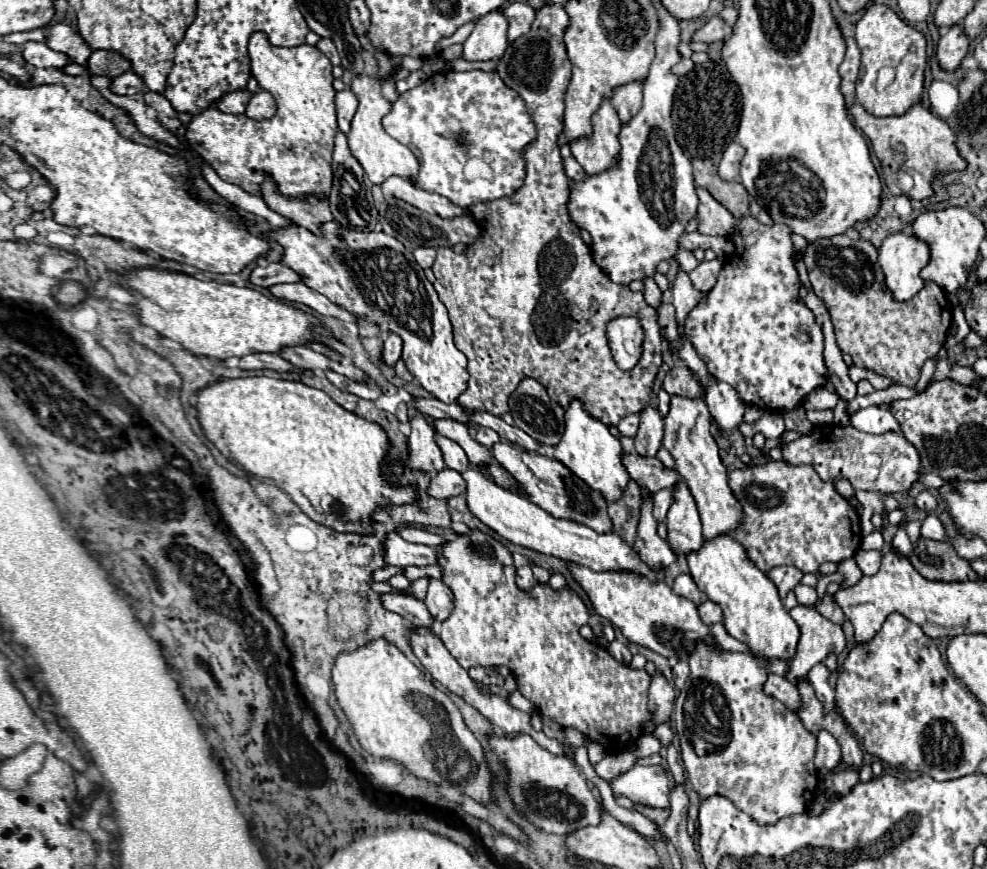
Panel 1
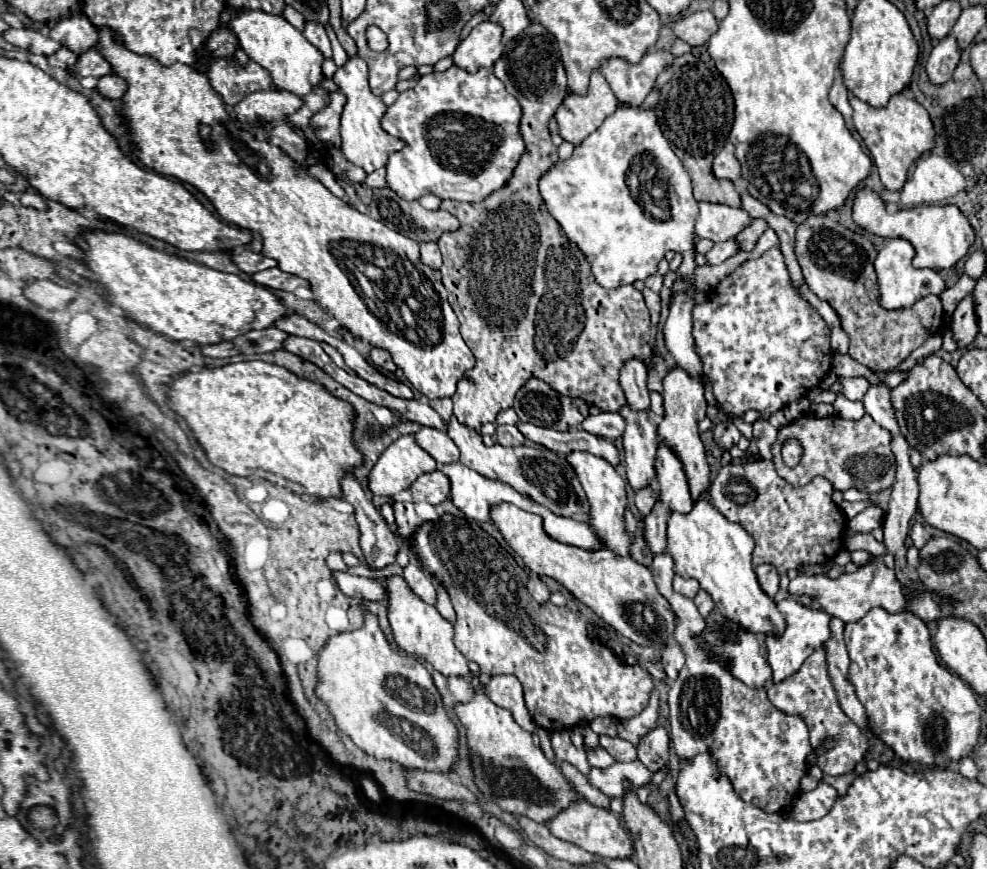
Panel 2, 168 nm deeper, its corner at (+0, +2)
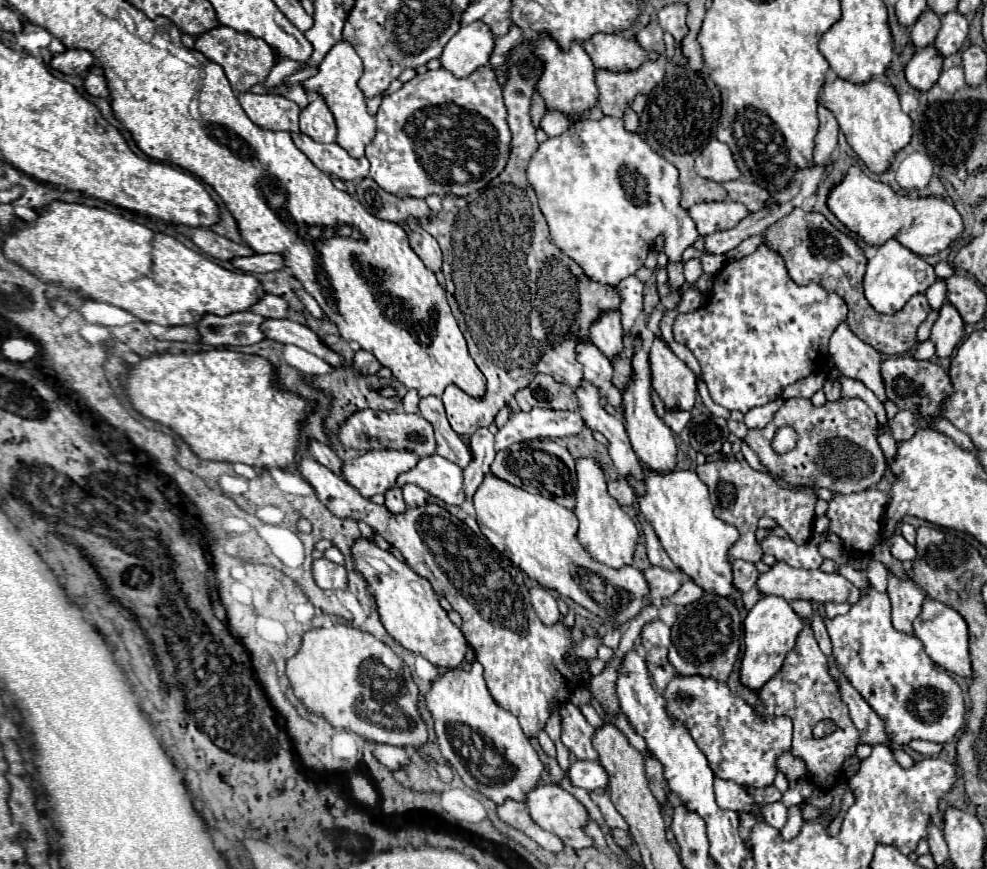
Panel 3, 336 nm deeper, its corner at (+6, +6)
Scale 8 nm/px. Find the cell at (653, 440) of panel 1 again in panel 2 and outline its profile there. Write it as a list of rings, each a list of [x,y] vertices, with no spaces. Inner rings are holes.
[[[631,358],[627,366],[619,372],[619,384],[627,396],[627,402],[635,410],[649,410],[649,390],[647,390],[647,368],[643,360]]]

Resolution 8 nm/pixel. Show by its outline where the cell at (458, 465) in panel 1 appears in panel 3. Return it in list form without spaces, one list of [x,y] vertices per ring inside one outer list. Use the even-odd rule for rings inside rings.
[[[361,410],[355,412],[345,426],[339,428],[339,440],[357,450],[379,450],[379,448],[391,448],[391,450],[411,450],[417,456],[425,458],[431,456],[437,450],[437,440],[433,434],[433,426],[419,414],[405,414],[403,410],[397,412],[379,412],[379,410]]]

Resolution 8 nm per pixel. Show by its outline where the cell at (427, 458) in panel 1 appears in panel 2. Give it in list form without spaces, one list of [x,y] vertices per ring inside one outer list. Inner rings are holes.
[[[413,434],[401,436],[391,442],[369,472],[369,490],[375,496],[393,498],[409,488],[421,474],[435,472],[435,460],[417,446]]]

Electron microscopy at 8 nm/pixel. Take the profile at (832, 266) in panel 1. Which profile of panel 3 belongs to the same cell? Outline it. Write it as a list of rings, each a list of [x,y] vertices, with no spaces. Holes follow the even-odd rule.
[[[801,208],[793,210],[789,216],[781,218],[781,222],[775,222],[765,232],[767,246],[783,256],[787,264],[787,272],[793,278],[793,282],[807,286],[811,282],[819,284],[825,290],[831,290],[839,294],[847,308],[847,324],[851,332],[879,350],[885,356],[901,356],[909,352],[917,342],[917,328],[921,322],[925,322],[931,306],[925,298],[925,294],[915,294],[903,310],[895,314],[879,314],[873,310],[873,306],[863,296],[863,276],[865,276],[865,264],[867,258],[863,256],[861,246],[855,238],[843,234],[837,230],[823,214],[817,212],[803,212]]]

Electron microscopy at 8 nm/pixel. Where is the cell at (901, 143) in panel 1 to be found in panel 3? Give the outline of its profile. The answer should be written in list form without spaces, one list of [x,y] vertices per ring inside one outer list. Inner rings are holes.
[[[837,78],[833,84],[823,86],[821,100],[837,116],[837,122],[849,146],[875,174],[883,174],[885,170],[889,170],[895,154],[911,142],[913,122],[909,114],[901,110],[899,94],[885,78],[873,78],[865,86],[857,86]]]

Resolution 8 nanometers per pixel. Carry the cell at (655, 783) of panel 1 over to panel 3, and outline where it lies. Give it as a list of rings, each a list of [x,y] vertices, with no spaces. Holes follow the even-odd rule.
[[[577,760],[569,768],[569,778],[573,786],[585,788],[585,790],[605,790],[609,786],[609,776],[603,770],[599,762],[587,762],[587,760]]]

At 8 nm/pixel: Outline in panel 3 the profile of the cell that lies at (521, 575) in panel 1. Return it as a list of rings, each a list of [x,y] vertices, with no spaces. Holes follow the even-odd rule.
[[[535,586],[529,590],[531,594],[531,604],[533,604],[533,610],[537,612],[537,616],[541,618],[543,624],[555,624],[559,620],[559,608],[557,608],[557,602],[555,598],[549,594],[549,590],[541,588],[541,586]]]

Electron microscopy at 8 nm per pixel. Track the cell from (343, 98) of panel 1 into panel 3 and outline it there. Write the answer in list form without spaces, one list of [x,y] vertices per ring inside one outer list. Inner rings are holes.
[[[317,96],[315,100],[311,100],[309,106],[301,112],[299,128],[303,134],[313,138],[315,142],[323,142],[323,144],[335,142],[335,136],[337,136],[335,120],[323,96]]]

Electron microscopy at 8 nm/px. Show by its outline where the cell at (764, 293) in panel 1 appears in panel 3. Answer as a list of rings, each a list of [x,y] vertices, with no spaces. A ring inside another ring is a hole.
[[[759,246],[753,254],[741,258],[741,260],[735,260],[735,262],[725,264],[725,266],[713,276],[713,288],[711,288],[711,292],[709,292],[709,296],[707,296],[705,306],[697,308],[697,310],[693,310],[693,312],[687,312],[687,314],[679,314],[679,316],[675,318],[675,324],[673,324],[673,338],[675,338],[675,342],[687,346],[687,348],[693,352],[693,356],[699,360],[699,364],[701,364],[701,368],[703,368],[703,380],[705,380],[705,384],[707,384],[707,388],[709,388],[709,394],[711,394],[713,402],[719,404],[719,406],[723,406],[723,408],[727,408],[727,410],[739,410],[739,412],[747,414],[747,412],[749,412],[751,408],[755,408],[755,406],[765,406],[767,402],[777,400],[777,398],[783,394],[783,388],[795,384],[797,380],[807,378],[807,376],[813,374],[813,372],[821,372],[821,370],[827,366],[827,358],[829,358],[829,338],[831,338],[831,334],[835,332],[835,328],[837,328],[841,322],[847,322],[847,304],[845,304],[835,292],[827,292],[827,290],[823,290],[823,288],[817,286],[817,284],[797,286],[797,284],[789,278],[783,258],[781,258],[777,252],[773,252],[771,248],[767,248],[767,246]]]

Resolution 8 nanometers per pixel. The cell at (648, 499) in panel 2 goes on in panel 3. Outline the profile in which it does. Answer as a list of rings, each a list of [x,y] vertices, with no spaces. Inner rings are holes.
[[[617,480],[617,482],[609,482],[609,494],[621,504],[621,506],[629,506],[635,500],[635,494],[631,490],[631,486],[627,484],[627,480]]]

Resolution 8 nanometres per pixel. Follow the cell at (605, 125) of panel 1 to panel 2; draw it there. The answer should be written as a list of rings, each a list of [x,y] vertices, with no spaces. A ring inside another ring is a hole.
[[[593,70],[591,72],[591,78],[589,78],[589,88],[587,88],[587,94],[575,94],[575,92],[569,92],[565,96],[565,100],[559,104],[559,108],[555,110],[555,120],[559,124],[559,134],[563,140],[571,142],[571,144],[581,144],[589,134],[593,134],[601,124],[603,120],[613,114],[617,110],[617,98],[613,94],[613,90],[609,88],[607,80],[603,78],[603,74],[599,70]]]

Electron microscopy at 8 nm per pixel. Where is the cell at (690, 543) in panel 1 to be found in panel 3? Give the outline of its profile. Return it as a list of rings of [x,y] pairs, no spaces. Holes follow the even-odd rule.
[[[637,336],[637,342],[635,342],[633,370],[635,370],[633,382],[625,390],[625,428],[627,428],[627,434],[629,434],[631,446],[633,446],[635,454],[639,456],[639,460],[643,462],[645,468],[649,468],[657,474],[669,474],[677,468],[677,444],[675,444],[675,436],[673,436],[671,428],[653,410],[651,396],[649,396],[649,388],[651,388],[649,360],[647,360],[647,354],[643,352],[643,348],[641,348],[641,338],[639,336]]]

